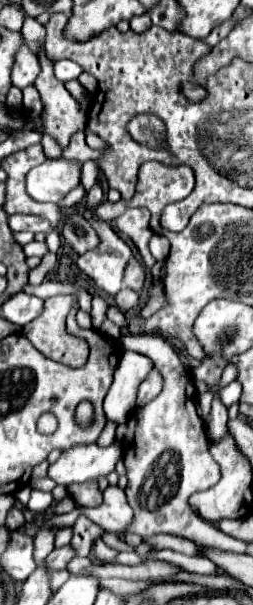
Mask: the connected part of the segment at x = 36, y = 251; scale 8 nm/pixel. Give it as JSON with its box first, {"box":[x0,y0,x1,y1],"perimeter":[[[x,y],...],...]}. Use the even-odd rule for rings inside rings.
{"box":[23,241,47,257],"perimeter":[[[31,241],[29,245],[25,245],[23,247],[23,251],[25,251],[25,255],[27,257],[43,257],[45,253],[47,253],[47,245],[45,243],[39,243],[39,241]]]}

